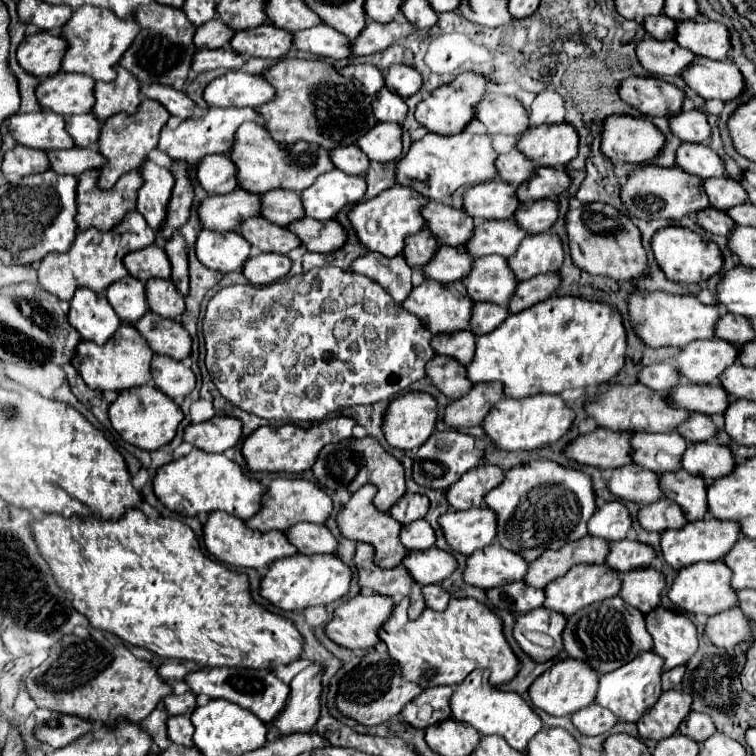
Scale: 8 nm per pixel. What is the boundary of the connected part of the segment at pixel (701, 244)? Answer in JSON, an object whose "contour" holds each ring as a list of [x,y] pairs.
{"contour":[[[670,225],[670,227],[660,229],[652,239],[652,251],[654,251],[658,265],[668,275],[668,279],[676,283],[684,283],[684,285],[700,285],[708,281],[710,277],[714,277],[724,267],[724,257],[718,245],[712,241],[710,243],[704,241],[702,235],[698,235],[696,231],[688,227]]]}

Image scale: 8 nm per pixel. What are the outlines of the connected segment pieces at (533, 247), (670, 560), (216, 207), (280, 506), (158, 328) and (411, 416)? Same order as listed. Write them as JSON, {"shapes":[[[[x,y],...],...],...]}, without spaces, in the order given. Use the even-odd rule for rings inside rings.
{"shapes":[[[[540,233],[540,235],[528,235],[518,253],[508,259],[512,271],[516,273],[516,279],[526,281],[540,273],[552,273],[562,267],[564,261],[564,249],[562,241],[554,233]]],[[[706,517],[700,521],[692,521],[686,523],[682,529],[668,529],[662,533],[660,537],[660,547],[662,547],[662,555],[666,559],[668,565],[672,565],[674,569],[682,569],[700,561],[718,561],[724,555],[728,555],[728,551],[736,545],[736,541],[742,537],[742,527],[740,523],[732,523],[732,521],[720,521],[714,517]]],[[[236,189],[226,195],[204,199],[198,213],[206,229],[238,231],[240,223],[250,217],[258,217],[260,209],[262,209],[260,195],[252,195],[244,189]]],[[[274,479],[266,491],[264,497],[264,507],[260,513],[252,519],[248,519],[248,527],[258,529],[258,531],[288,531],[292,525],[300,521],[310,521],[310,523],[326,523],[330,517],[334,505],[332,499],[312,481],[306,479]]],[[[148,311],[140,321],[134,323],[134,327],[140,331],[140,335],[146,337],[156,355],[168,355],[182,361],[192,353],[192,339],[188,331],[172,319],[164,319]]],[[[424,391],[396,397],[384,417],[384,433],[392,447],[416,451],[432,435],[438,417],[438,401]]]]}

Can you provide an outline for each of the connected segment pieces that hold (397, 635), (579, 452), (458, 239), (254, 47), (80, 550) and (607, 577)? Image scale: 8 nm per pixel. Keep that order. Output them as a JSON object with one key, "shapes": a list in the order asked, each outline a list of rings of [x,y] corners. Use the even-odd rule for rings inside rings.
{"shapes":[[[[402,599],[400,603],[396,603],[390,619],[378,631],[380,639],[388,645],[388,653],[400,663],[404,671],[404,679],[410,679],[412,683],[420,683],[420,687],[428,689],[438,685],[452,685],[452,687],[460,685],[464,677],[474,669],[490,669],[492,685],[504,685],[516,677],[520,669],[520,661],[504,637],[502,619],[484,603],[476,599],[450,599],[450,605],[446,611],[438,613],[432,609],[424,609],[416,621],[408,619],[408,605],[410,605],[410,599]]],[[[596,429],[576,437],[566,447],[566,457],[598,469],[620,469],[632,463],[632,431]]],[[[430,201],[424,209],[422,215],[426,219],[428,229],[440,239],[442,245],[466,245],[472,239],[474,233],[474,219],[462,211],[454,209],[436,201]]],[[[276,25],[254,27],[248,31],[238,31],[230,39],[230,45],[240,55],[266,57],[266,59],[284,59],[294,47],[294,35],[290,31],[278,29]]],[[[130,509],[124,513],[122,519],[118,521],[100,521],[100,519],[80,519],[80,517],[62,517],[62,515],[48,515],[42,521],[34,521],[32,523],[32,531],[36,535],[36,543],[44,555],[44,559],[48,561],[48,565],[52,567],[52,573],[56,575],[56,581],[60,583],[60,587],[64,587],[64,591],[72,593],[72,603],[74,607],[90,621],[92,627],[96,629],[106,629],[112,631],[114,635],[118,635],[120,639],[138,645],[138,647],[146,647],[152,653],[160,655],[160,657],[170,657],[170,659],[188,659],[198,663],[200,667],[240,667],[240,669],[274,669],[278,665],[290,665],[294,661],[300,659],[300,651],[304,647],[304,639],[300,639],[302,635],[298,633],[296,625],[282,617],[276,615],[272,611],[268,611],[266,607],[258,605],[252,595],[250,595],[250,581],[246,573],[236,573],[232,569],[226,569],[224,565],[216,563],[214,559],[210,559],[208,555],[202,553],[200,543],[194,535],[194,531],[176,521],[176,519],[168,519],[168,517],[146,517],[140,509]]],[[[602,563],[602,565],[574,565],[566,575],[562,575],[560,579],[548,583],[548,587],[544,589],[546,591],[544,607],[570,617],[570,615],[574,615],[576,611],[580,611],[586,605],[616,597],[620,593],[620,589],[622,589],[620,573],[616,573],[606,563]]]]}

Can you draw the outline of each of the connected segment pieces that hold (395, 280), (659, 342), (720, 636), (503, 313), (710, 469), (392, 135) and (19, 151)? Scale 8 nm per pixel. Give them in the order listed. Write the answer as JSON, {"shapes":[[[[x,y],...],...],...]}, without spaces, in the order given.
{"shapes":[[[[366,253],[352,263],[352,271],[368,275],[372,281],[380,283],[392,295],[392,299],[396,299],[396,303],[402,303],[412,291],[412,269],[402,253],[396,257]]],[[[638,293],[630,295],[630,317],[638,337],[650,347],[684,347],[696,339],[712,339],[716,323],[720,319],[718,305],[704,305],[694,295],[670,295],[670,293]]],[[[732,607],[728,611],[722,611],[720,615],[710,617],[704,631],[710,641],[722,649],[736,647],[738,643],[748,641],[752,637],[750,619],[744,617],[740,607]]],[[[474,303],[472,309],[472,331],[480,337],[486,333],[492,333],[506,317],[508,317],[508,309],[494,305],[494,303]]],[[[714,441],[690,443],[688,451],[684,453],[682,467],[688,473],[698,475],[706,481],[708,479],[716,481],[716,479],[726,477],[728,471],[732,471],[732,467],[736,467],[736,459],[726,445],[720,445]]],[[[378,123],[360,139],[358,147],[370,161],[396,161],[402,155],[402,127],[398,123]]],[[[16,145],[14,149],[4,153],[2,161],[2,171],[6,175],[32,175],[32,173],[42,173],[48,171],[50,163],[44,151],[40,149],[28,149],[24,145]]]]}

